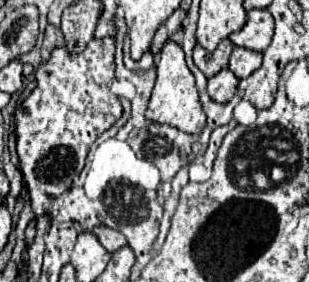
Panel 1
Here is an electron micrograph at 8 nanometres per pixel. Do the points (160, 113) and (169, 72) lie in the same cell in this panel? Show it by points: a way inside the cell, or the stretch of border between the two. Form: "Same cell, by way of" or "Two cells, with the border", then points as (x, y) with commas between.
Same cell, by way of (170, 93)

